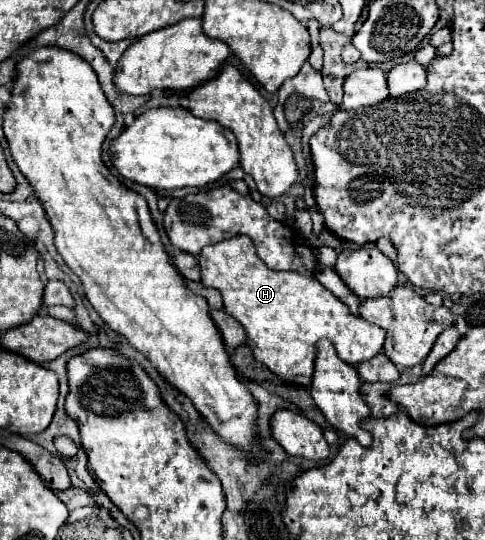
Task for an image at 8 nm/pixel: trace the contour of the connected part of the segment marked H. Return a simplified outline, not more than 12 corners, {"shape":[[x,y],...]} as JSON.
{"shape":[[245,235],[203,247],[253,357],[309,387],[315,343],[359,365],[385,331]]}

